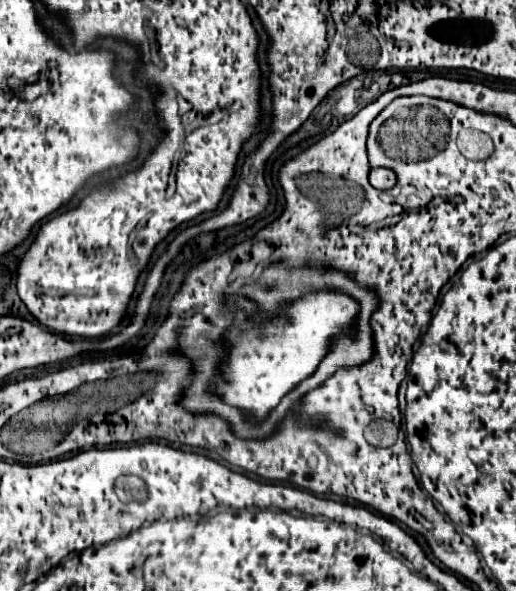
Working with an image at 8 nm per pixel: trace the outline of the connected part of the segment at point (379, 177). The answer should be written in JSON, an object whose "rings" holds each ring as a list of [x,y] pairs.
{"rings":[[[371,169],[369,183],[377,189],[391,189],[395,185],[395,175],[391,169]]]}

